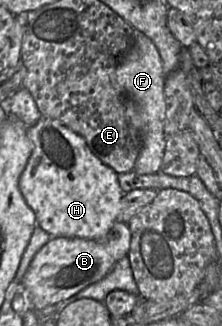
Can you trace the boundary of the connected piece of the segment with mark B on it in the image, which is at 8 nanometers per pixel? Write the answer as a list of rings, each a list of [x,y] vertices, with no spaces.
[[[117,221],[106,236],[98,240],[51,237],[36,253],[21,281],[34,310],[64,301],[103,279],[116,262],[127,255],[130,242],[131,232],[128,226]]]

